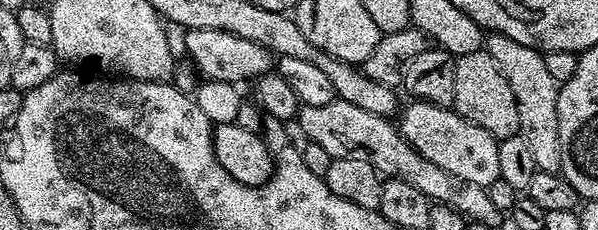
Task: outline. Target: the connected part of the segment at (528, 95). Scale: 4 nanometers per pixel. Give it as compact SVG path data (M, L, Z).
M501 33L487 34L484 39L484 50L502 70L502 75L512 89L518 106L518 129L528 149L532 149L532 157L536 161L538 170L558 171L562 166L556 117L556 101L560 84L548 73L543 52L535 51L528 45L520 45L520 41L512 41L512 37L504 37Z

